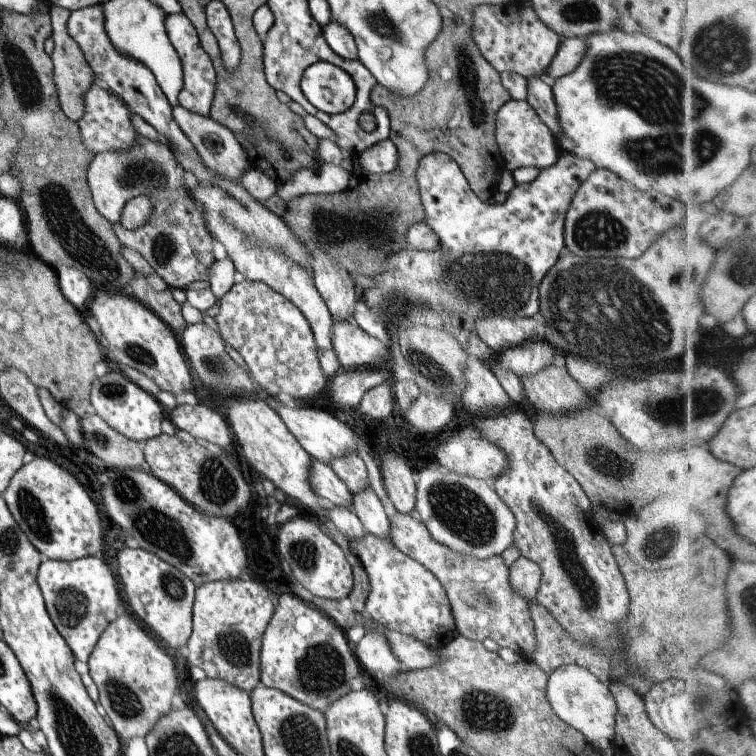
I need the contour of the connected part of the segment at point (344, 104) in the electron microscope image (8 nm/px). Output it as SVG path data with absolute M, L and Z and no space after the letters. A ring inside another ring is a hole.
M332 62L311 64L304 71L300 86L308 102L329 115L346 112L355 101L356 89L352 77Z

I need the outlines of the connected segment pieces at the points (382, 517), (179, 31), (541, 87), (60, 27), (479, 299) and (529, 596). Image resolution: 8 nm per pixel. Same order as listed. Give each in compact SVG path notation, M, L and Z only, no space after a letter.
M366 487L363 491L352 493L351 508L363 522L366 533L389 538L389 518L386 516L384 506L380 503L378 494L372 487Z
M183 12L166 15L164 26L172 46L174 46L180 57L183 68L183 87L177 96L179 106L190 112L208 116L216 90L216 71L213 62L208 53L202 48L197 30Z
M541 76L528 77L527 101L536 114L546 123L554 136L562 134L557 119L557 106L554 100L551 84Z
M51 7L49 15L51 16L51 27L53 28L51 37L54 39L55 47L51 55L53 62L53 79L55 85L60 89L59 103L64 114L75 123L81 119L85 113L85 104L80 92L77 89L85 89L96 83L96 76L92 67L85 59L82 49L78 43L68 34L67 20L71 15L71 10L62 7Z
M561 152L559 159L548 168L542 169L539 175L532 181L526 184L516 185L508 194L507 200L503 204L496 205L494 202L488 204L480 200L470 188L469 182L466 180L465 173L462 172L459 164L448 156L446 153L428 153L424 155L419 162L419 167L416 171L417 183L419 186L419 193L421 194L421 201L425 208L425 223L432 228L434 232L440 237L443 250L442 254L438 256L438 262L446 268L450 268L452 278L450 284L460 292L464 292L468 296L468 304L471 306L471 312L477 319L480 315L514 315L518 316L532 316L532 314L539 310L539 288L542 279L546 273L558 262L558 259L565 251L565 240L563 237L563 224L566 211L570 206L571 200L575 195L576 189L588 178L597 166L588 159L580 158L572 153Z
M522 555L512 566L509 566L509 581L512 590L528 602L536 600L542 577L540 566Z

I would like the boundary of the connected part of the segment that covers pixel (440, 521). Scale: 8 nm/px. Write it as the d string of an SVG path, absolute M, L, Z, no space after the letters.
M440 464L416 470L415 477L416 498L411 515L426 525L436 542L482 560L501 556L512 544L515 516L490 482L455 473Z

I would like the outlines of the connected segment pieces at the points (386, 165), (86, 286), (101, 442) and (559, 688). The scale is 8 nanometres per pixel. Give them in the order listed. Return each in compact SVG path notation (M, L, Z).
M388 138L368 147L358 158L364 171L379 175L392 172L396 168L399 152L397 146Z
M64 265L56 268L60 290L71 303L85 314L92 299L94 288L91 280L80 270Z
M100 415L81 418L86 450L103 460L109 468L145 468L144 448L140 441L115 431Z
M562 665L547 678L547 699L554 712L601 752L612 746L615 737L617 702L610 687L581 665Z

